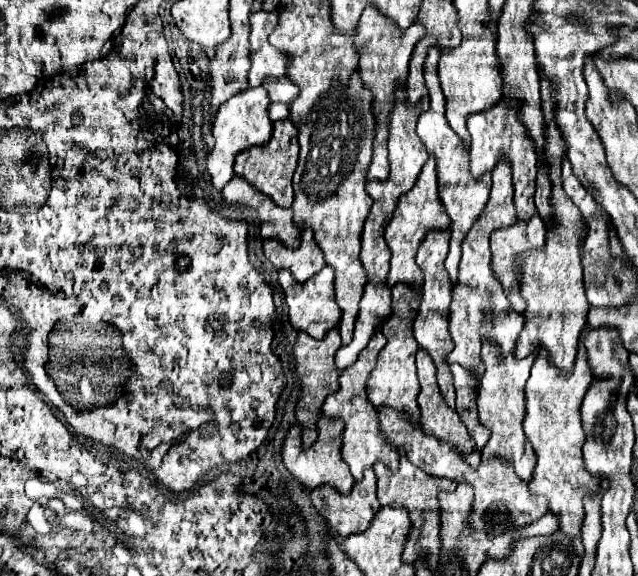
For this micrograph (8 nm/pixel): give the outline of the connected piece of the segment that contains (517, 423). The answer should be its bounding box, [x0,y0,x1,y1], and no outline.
[479,342,535,482]

